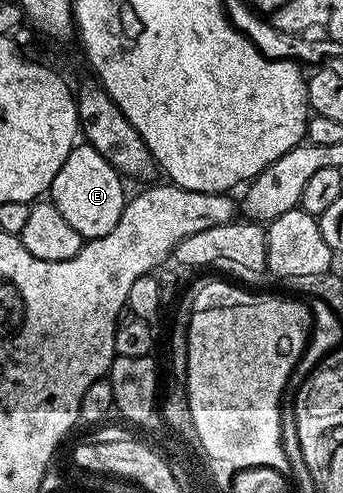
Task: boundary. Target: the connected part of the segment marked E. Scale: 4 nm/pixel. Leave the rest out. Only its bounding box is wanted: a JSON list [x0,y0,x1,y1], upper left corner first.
[49,143,125,239]

